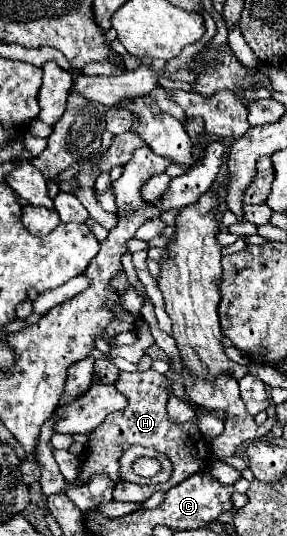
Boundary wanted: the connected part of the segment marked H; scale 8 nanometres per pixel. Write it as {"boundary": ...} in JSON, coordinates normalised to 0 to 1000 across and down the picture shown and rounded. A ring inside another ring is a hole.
{"boundary":[[[519,688],[519,692],[470,692],[470,696],[415,696],[401,722],[429,729],[443,741],[443,759],[429,767],[401,767],[394,774],[373,774],[366,785],[303,808],[310,826],[282,856],[282,897],[303,901],[324,886],[366,882],[380,894],[401,901],[394,912],[394,931],[401,935],[463,935],[463,938],[498,938],[505,931],[526,927],[540,916],[582,916],[589,909],[645,897],[659,886],[679,886],[686,879],[714,875],[728,868],[728,830],[693,804],[686,778],[672,778],[652,789],[603,789],[582,774],[582,744],[589,744],[589,715],[582,703]],[[456,830],[498,830],[498,834],[533,834],[561,845],[575,845],[603,860],[603,886],[582,901],[561,905],[470,905],[449,897],[429,897],[415,886],[415,853],[422,845],[456,834]]]}

